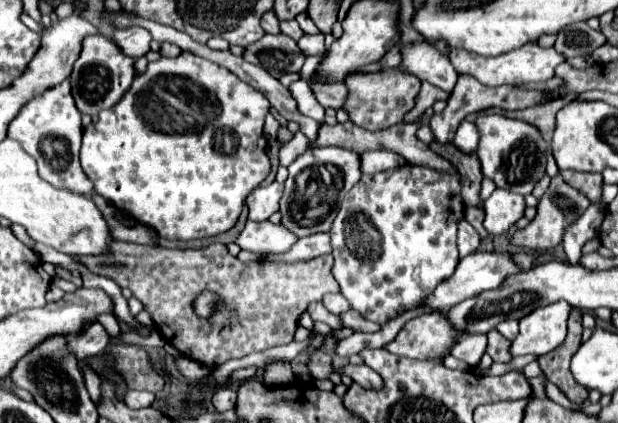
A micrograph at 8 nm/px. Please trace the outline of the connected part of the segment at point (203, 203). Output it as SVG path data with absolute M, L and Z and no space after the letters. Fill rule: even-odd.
M182 52L178 58L160 58L158 62L148 62L146 72L134 78L130 90L122 100L100 112L96 124L84 128L80 162L86 176L94 182L100 196L112 202L118 210L128 212L136 222L152 228L158 236L168 240L192 240L210 238L232 228L242 212L244 198L256 190L264 178L270 174L270 160L266 156L266 138L262 132L264 118L270 110L270 102L252 86L242 82L230 70L194 58L190 52ZM154 88L162 88L178 96L182 102L194 102L194 112L200 110L202 128L200 132L186 134L162 134L156 132L140 114L140 96L154 94Z

